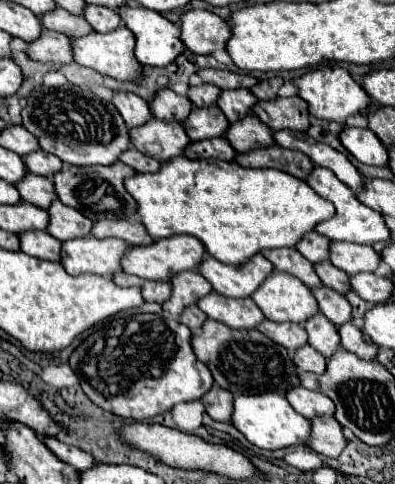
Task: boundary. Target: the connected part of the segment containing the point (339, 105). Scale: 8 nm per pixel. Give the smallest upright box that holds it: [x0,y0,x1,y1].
[291,67,371,123]

